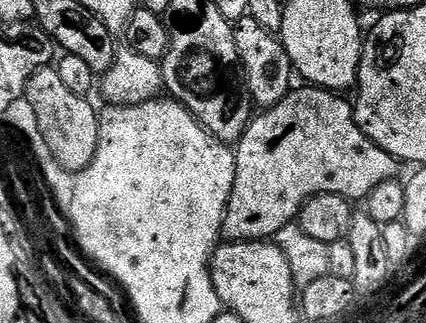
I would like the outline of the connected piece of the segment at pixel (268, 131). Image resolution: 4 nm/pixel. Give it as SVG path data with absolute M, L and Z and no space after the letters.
M319 87L293 88L271 109L253 116L246 131L235 142L236 174L233 193L225 211L223 236L230 241L254 241L275 238L284 227L295 222L300 208L320 193L342 195L356 203L367 199L378 183L393 180L397 176L398 162L386 151L377 147L364 134L356 122L356 111L343 101L339 92Z

